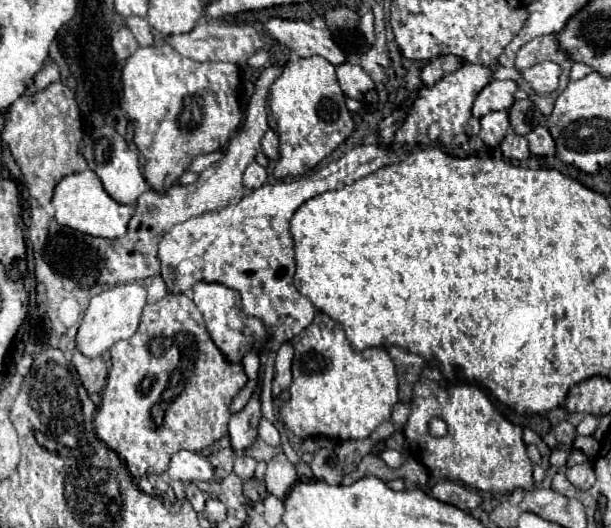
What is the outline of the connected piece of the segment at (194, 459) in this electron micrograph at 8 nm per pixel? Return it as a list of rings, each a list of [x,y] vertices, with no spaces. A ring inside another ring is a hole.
[[[178,451],[170,461],[168,475],[178,481],[218,481],[212,463],[194,451]]]

